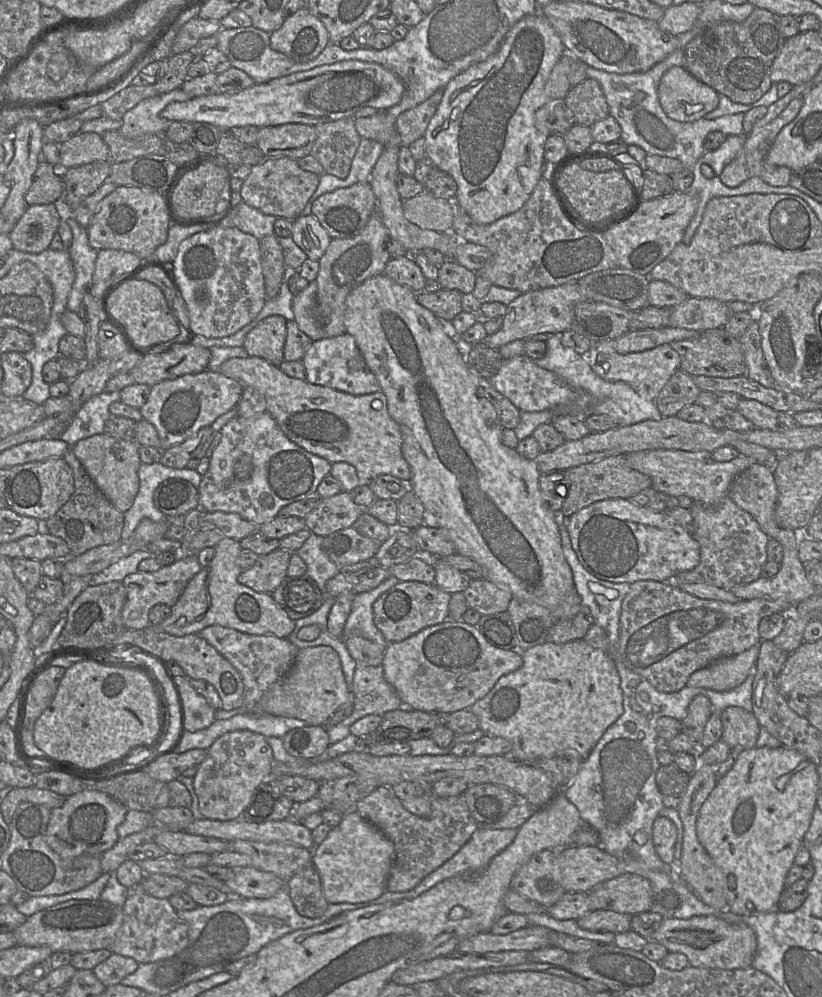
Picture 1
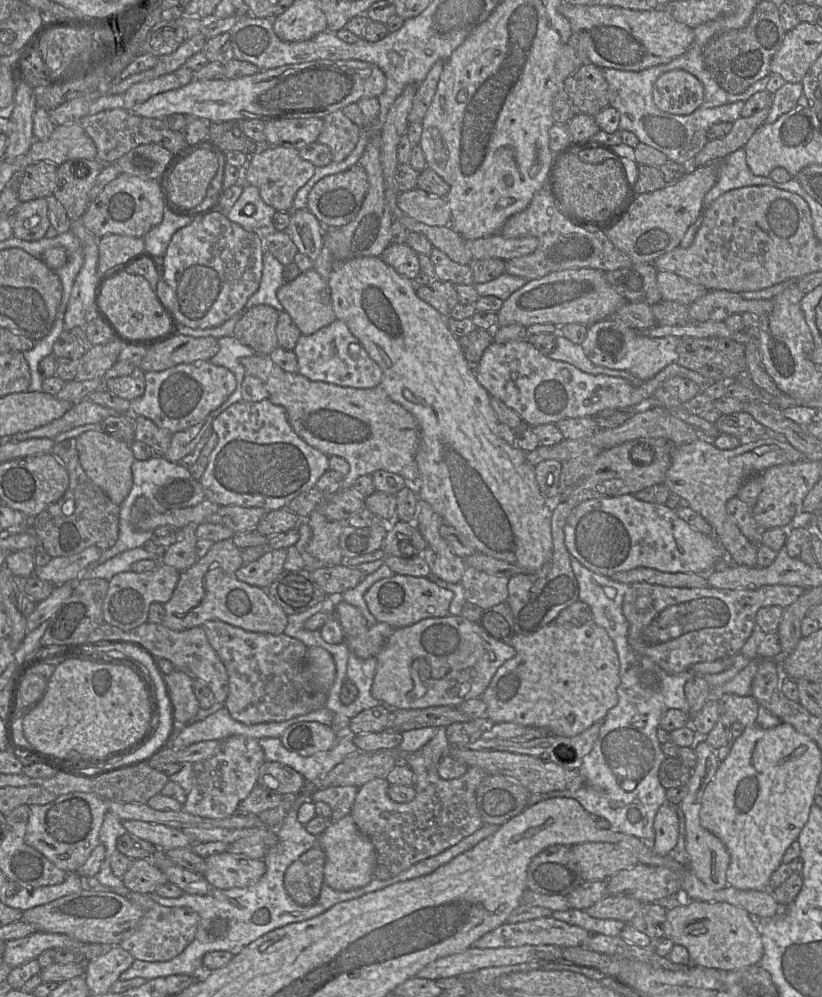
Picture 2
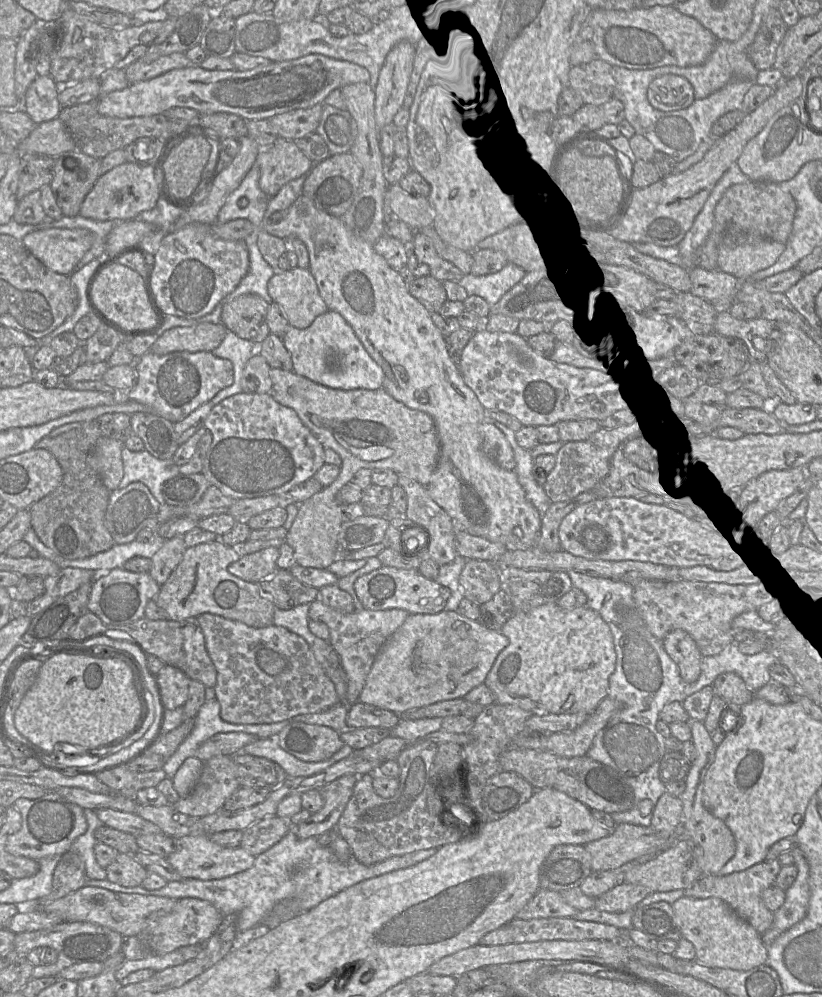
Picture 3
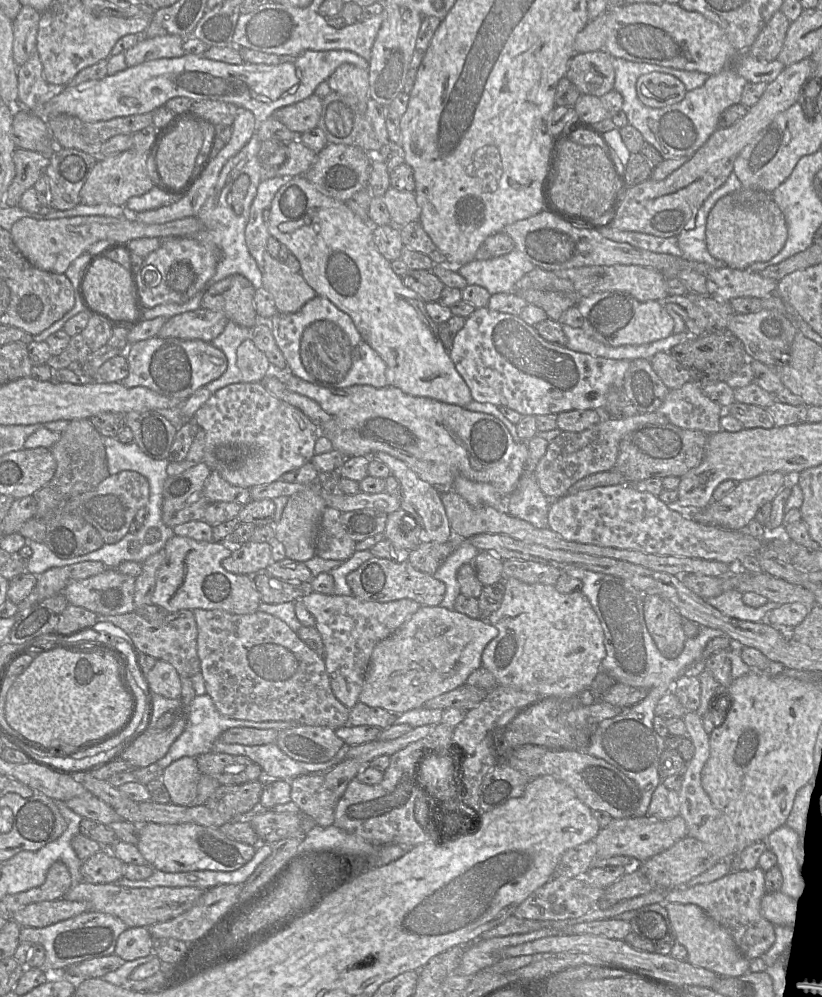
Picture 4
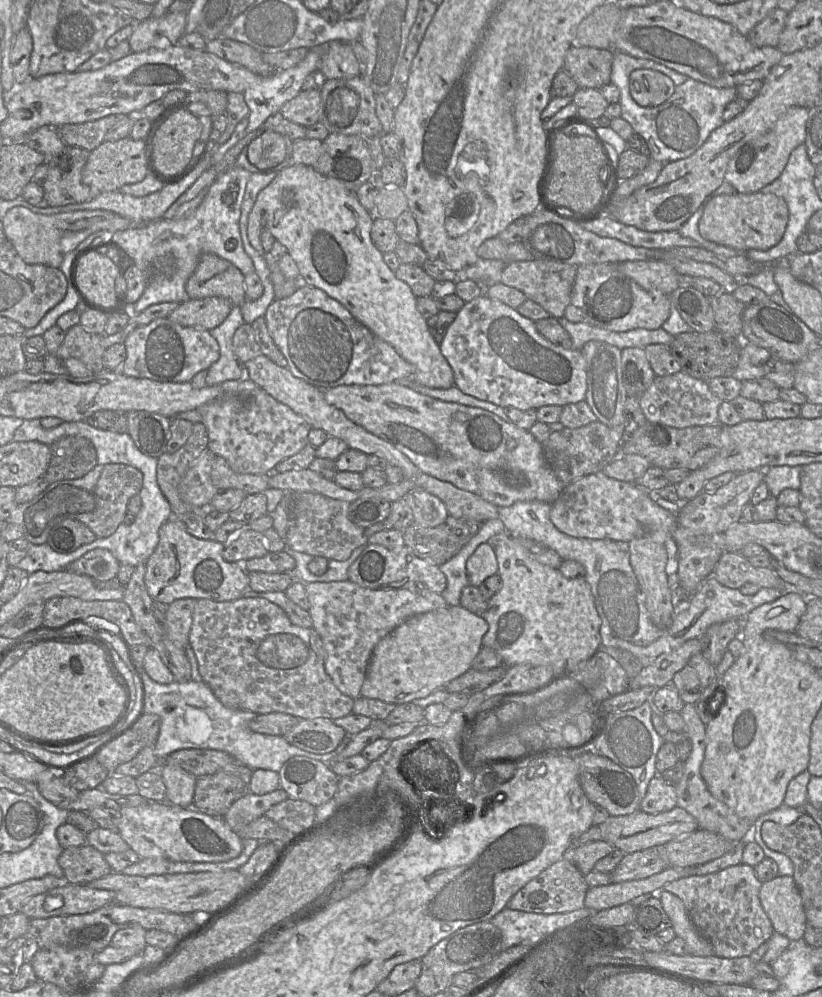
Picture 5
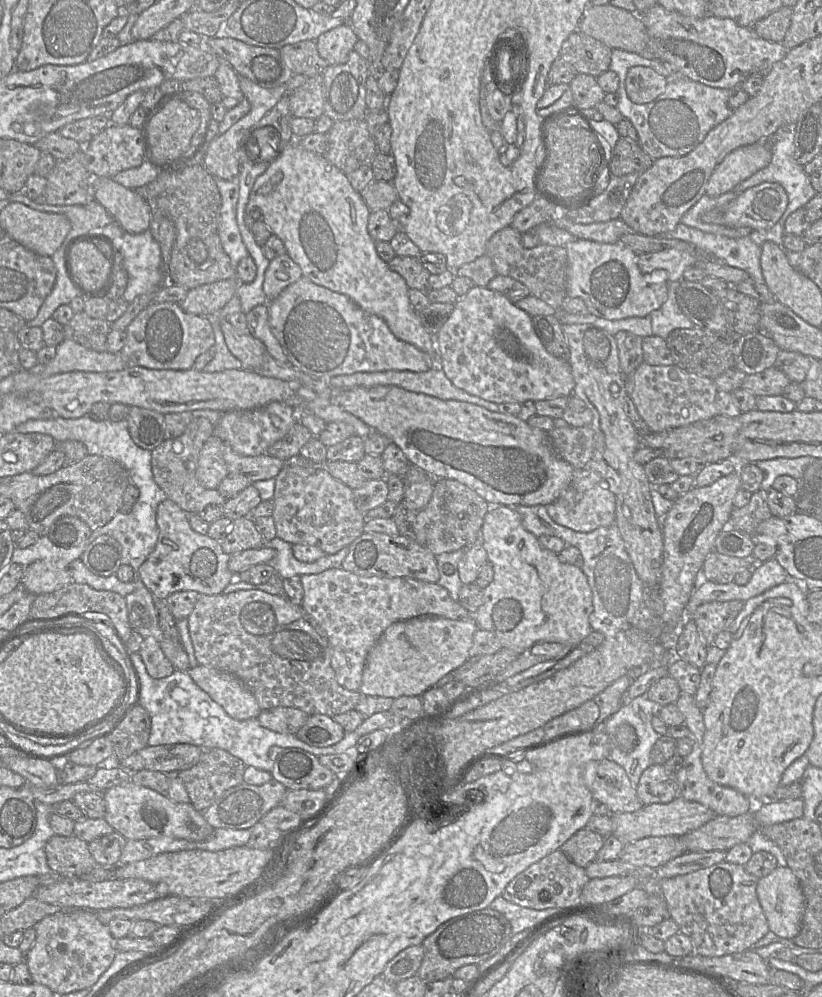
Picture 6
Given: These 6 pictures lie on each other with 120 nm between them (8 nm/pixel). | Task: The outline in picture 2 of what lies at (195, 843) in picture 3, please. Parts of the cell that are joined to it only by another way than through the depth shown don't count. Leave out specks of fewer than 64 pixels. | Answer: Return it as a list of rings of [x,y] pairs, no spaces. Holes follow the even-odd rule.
[[[227,851],[208,856],[204,862],[203,877],[213,887],[222,890],[252,885],[266,871],[263,859],[239,857]]]

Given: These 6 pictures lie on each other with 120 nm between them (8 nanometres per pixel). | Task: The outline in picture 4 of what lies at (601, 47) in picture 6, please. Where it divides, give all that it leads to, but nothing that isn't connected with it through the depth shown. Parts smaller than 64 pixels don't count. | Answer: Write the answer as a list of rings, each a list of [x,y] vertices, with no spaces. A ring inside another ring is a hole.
[[[604,50],[575,53],[568,63],[566,77],[581,94],[600,98],[614,89],[613,59]]]

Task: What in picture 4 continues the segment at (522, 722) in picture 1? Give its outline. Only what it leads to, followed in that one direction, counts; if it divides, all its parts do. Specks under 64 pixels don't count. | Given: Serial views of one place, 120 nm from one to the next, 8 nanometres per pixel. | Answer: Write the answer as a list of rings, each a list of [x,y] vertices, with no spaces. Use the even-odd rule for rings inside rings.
[[[516,578],[504,580],[505,593],[501,606],[488,618],[490,624],[498,630],[498,635],[491,640],[482,653],[482,666],[490,671],[497,685],[512,687],[524,692],[538,694],[541,698],[558,697],[570,698],[587,691],[597,674],[602,671],[602,662],[606,657],[605,636],[600,620],[594,611],[590,601],[582,591],[572,593],[560,593],[554,585],[527,584]]]

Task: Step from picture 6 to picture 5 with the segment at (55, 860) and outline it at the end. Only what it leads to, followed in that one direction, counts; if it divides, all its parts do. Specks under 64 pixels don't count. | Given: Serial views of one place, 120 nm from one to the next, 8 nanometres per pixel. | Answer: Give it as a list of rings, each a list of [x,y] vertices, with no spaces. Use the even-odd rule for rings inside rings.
[[[88,844],[64,848],[58,863],[68,884],[89,884],[112,872],[104,855]]]

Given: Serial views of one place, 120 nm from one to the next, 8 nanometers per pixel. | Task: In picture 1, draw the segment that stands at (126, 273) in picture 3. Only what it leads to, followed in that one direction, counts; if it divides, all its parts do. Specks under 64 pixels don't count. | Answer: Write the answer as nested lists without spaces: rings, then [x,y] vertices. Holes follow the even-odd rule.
[[[134,279],[125,282],[109,297],[108,309],[127,329],[130,336],[144,348],[160,346],[178,336],[177,318],[170,309],[162,290],[146,280]]]

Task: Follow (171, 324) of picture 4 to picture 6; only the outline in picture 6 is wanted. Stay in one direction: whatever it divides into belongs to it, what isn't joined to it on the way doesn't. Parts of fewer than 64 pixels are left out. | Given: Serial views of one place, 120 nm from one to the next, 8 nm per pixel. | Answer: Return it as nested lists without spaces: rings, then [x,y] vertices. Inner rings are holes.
[[[237,279],[221,280],[188,290],[185,299],[177,303],[186,313],[206,317],[218,314],[236,294]]]

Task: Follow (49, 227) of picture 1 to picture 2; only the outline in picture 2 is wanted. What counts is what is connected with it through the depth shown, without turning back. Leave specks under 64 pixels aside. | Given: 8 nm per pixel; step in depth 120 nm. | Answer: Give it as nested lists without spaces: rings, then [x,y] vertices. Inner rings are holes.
[[[38,198],[20,203],[12,226],[13,236],[25,241],[45,237],[51,226],[48,217],[48,200]]]

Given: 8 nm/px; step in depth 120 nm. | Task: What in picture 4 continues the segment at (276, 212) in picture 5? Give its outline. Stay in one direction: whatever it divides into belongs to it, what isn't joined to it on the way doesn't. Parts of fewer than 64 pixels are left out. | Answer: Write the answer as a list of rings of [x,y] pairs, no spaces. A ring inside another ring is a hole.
[[[305,176],[288,181],[275,194],[267,217],[271,236],[285,245],[300,263],[300,274],[316,292],[348,314],[362,338],[387,364],[391,385],[411,396],[431,398],[447,404],[465,407],[473,398],[471,391],[457,371],[449,352],[438,335],[438,325],[425,310],[421,297],[405,286],[391,268],[390,262],[377,250],[373,240],[373,226],[358,217],[347,205],[318,191]]]

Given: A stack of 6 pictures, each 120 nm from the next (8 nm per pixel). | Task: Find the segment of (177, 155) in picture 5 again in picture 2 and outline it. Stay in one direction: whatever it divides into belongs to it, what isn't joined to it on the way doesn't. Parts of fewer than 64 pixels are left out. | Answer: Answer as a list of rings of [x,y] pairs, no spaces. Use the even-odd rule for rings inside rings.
[[[197,150],[175,164],[166,182],[166,195],[182,212],[200,210],[207,189],[218,170],[218,156],[208,150]]]

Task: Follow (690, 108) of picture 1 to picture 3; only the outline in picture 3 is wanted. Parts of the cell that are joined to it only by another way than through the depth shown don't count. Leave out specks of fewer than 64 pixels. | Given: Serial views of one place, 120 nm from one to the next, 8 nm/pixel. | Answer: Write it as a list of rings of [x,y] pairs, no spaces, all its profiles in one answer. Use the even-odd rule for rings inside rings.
[[[666,74],[651,81],[647,89],[649,103],[660,111],[688,108],[694,101],[694,89],[684,77]]]

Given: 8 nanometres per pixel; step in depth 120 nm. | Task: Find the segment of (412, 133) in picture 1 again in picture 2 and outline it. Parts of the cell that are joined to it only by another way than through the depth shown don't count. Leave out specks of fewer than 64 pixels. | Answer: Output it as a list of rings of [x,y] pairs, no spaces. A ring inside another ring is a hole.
[[[441,60],[435,62],[426,78],[417,86],[412,107],[407,116],[408,124],[422,122],[435,95],[443,63]]]

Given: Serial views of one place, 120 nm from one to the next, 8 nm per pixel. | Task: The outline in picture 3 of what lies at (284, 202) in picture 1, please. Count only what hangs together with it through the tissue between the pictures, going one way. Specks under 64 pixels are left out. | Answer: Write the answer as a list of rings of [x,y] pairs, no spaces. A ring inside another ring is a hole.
[[[278,139],[269,148],[260,148],[256,157],[260,170],[259,187],[268,198],[292,180],[308,174],[314,162],[305,156],[295,141]]]

